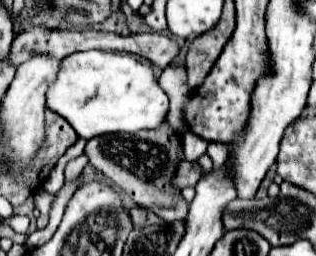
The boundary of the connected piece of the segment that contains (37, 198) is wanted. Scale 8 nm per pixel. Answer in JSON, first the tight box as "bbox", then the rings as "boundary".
{"bbox":[34,190,54,228],"boundary":[[[40,190],[34,196],[34,205],[40,210],[40,217],[38,218],[38,228],[44,228],[48,224],[49,211],[54,200],[54,195],[50,194],[48,190]]]}

